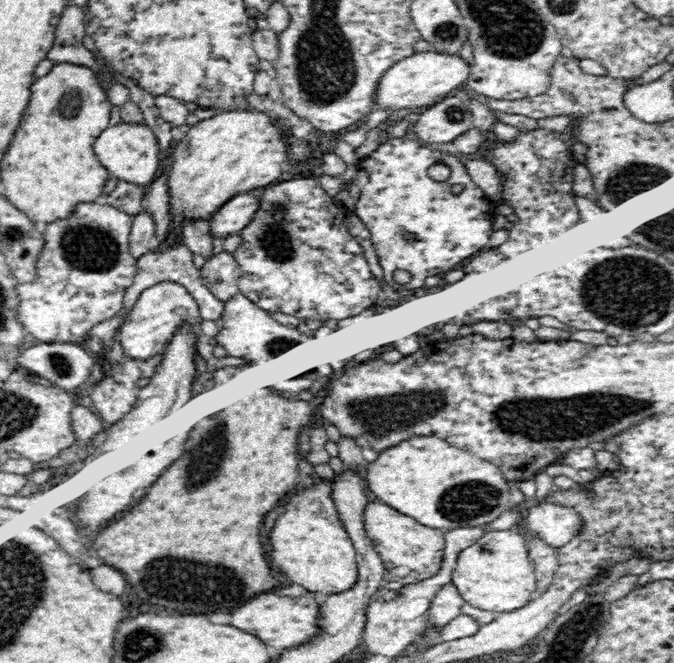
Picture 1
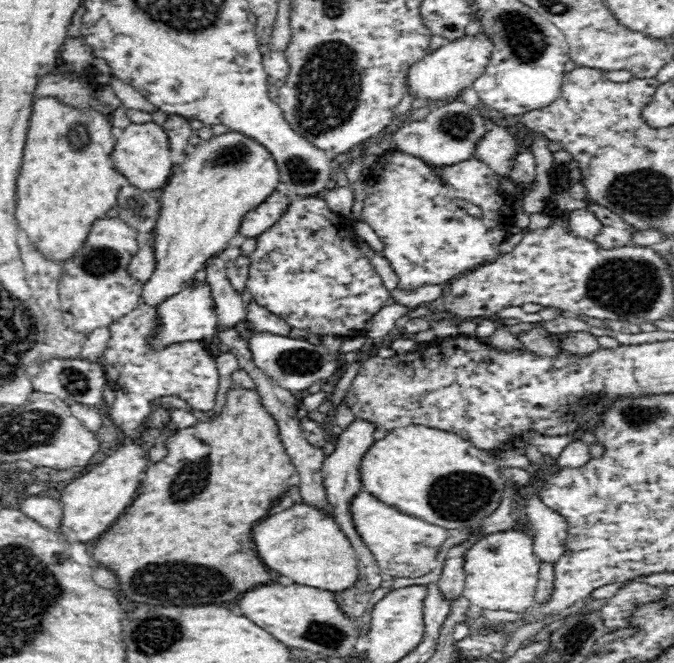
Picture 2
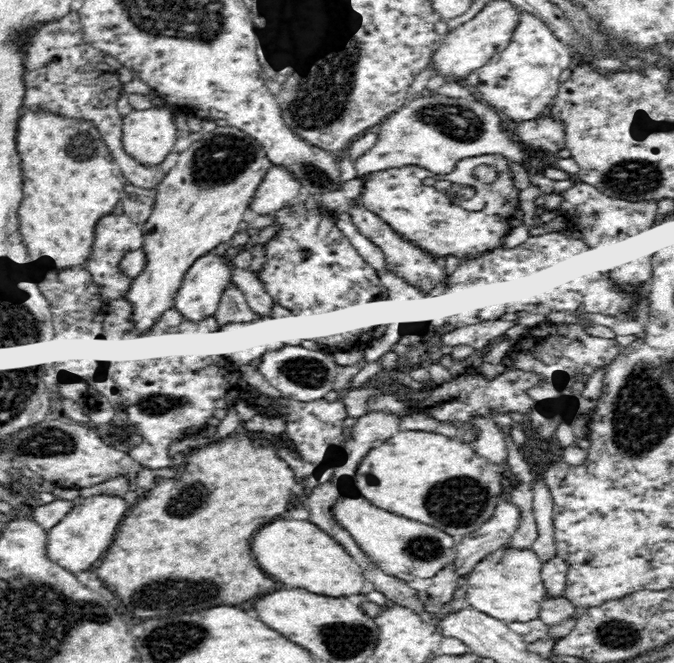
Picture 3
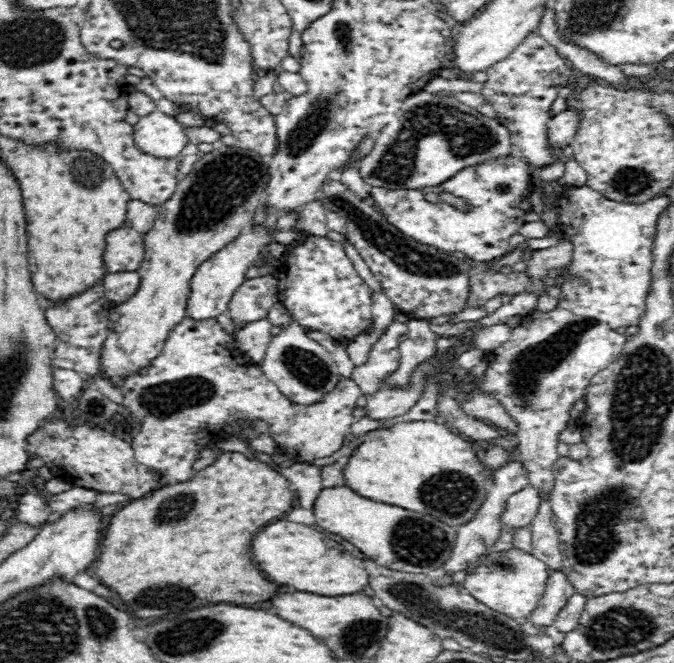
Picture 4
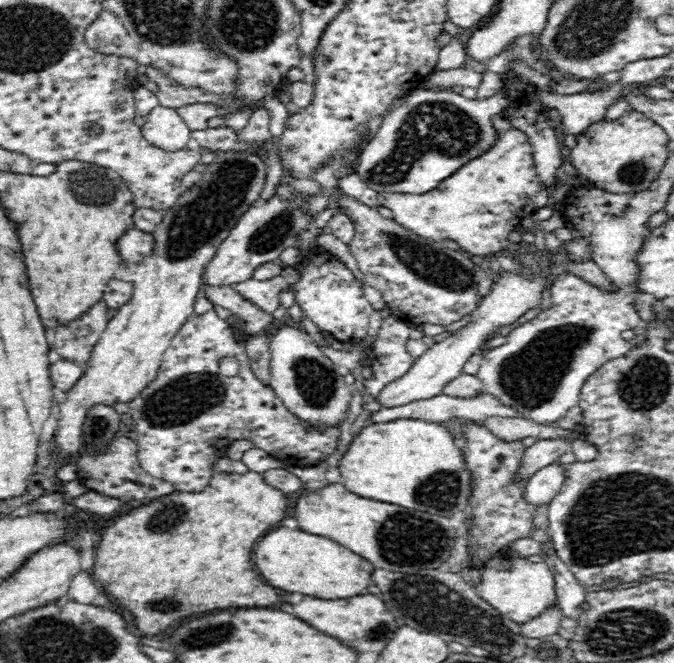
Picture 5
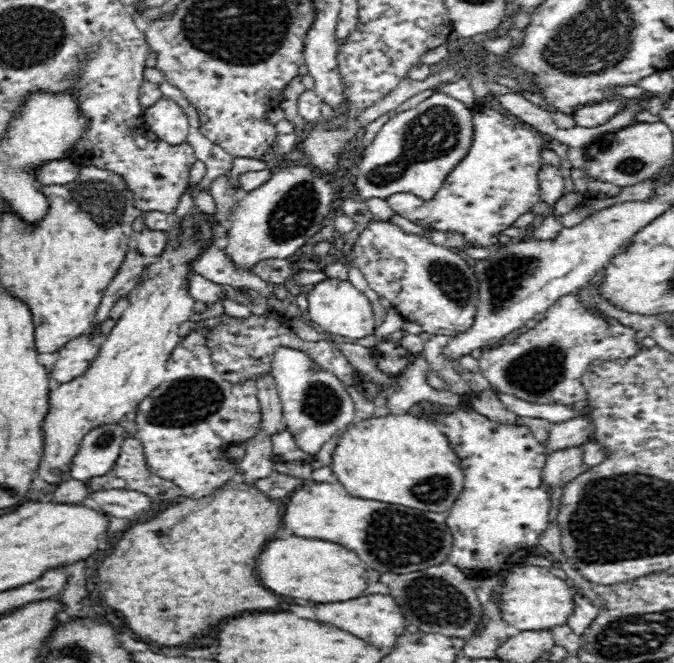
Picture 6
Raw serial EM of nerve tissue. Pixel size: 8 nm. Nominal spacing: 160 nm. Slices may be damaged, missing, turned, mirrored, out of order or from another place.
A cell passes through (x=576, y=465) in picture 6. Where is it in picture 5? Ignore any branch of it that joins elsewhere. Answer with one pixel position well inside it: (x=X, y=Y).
(x=544, y=485)

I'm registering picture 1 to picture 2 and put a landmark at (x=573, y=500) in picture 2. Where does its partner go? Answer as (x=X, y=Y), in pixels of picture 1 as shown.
(x=575, y=504)

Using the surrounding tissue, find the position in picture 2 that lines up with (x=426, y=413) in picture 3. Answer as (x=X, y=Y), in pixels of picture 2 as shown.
(x=425, y=406)

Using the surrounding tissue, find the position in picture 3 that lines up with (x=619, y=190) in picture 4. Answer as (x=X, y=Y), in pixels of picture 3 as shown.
(x=617, y=180)

